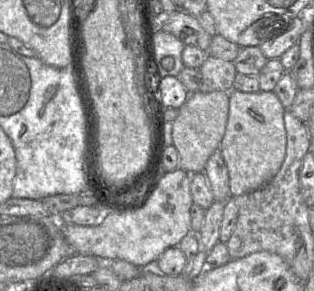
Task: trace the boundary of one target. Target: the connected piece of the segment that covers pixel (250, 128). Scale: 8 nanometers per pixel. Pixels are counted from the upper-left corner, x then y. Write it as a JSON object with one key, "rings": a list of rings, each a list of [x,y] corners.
{"rings":[[[273,91],[229,92],[228,120],[220,150],[228,168],[232,197],[263,187],[279,171],[287,144],[284,113],[285,108]]]}

